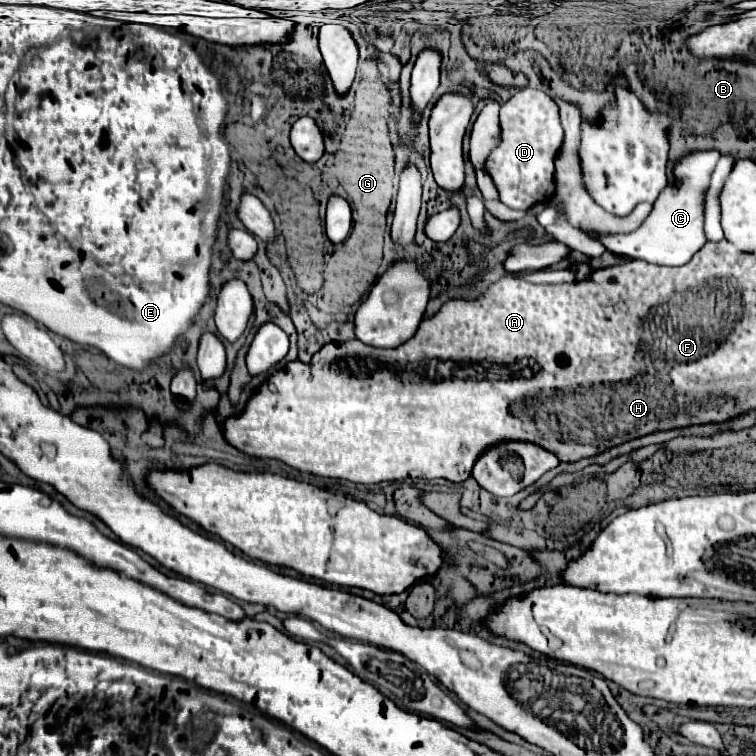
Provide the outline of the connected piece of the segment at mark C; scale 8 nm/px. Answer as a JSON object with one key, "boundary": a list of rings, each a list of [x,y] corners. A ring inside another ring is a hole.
{"boundary":[[[694,152],[690,156],[684,156],[674,164],[674,176],[676,184],[666,186],[660,198],[656,200],[652,214],[644,220],[644,224],[630,232],[630,234],[612,234],[612,236],[594,236],[600,240],[606,250],[618,254],[618,256],[630,259],[646,260],[660,266],[680,266],[686,264],[704,244],[704,198],[708,192],[710,176],[716,168],[716,162],[720,160],[720,152]]]}

